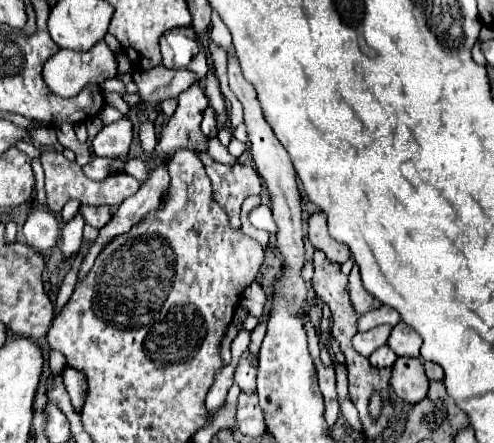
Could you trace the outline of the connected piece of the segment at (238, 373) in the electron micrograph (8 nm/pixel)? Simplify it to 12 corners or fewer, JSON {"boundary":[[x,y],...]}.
{"boundary":[[246,350],[234,370],[240,390],[256,390],[256,368]]}

